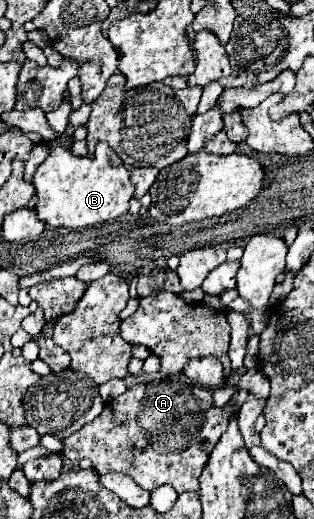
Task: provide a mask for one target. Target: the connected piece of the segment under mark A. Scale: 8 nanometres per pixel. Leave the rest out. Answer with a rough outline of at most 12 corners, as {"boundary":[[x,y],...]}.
{"boundary":[[139,383],[63,439],[147,491],[199,491],[233,413],[211,391]]}

